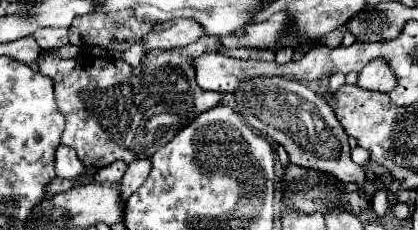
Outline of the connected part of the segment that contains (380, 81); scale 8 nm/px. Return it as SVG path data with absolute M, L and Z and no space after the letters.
M373 59L361 69L357 85L363 89L389 93L397 85L397 79L395 79L395 73L391 71L391 67L387 65L385 59Z

